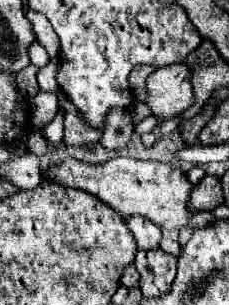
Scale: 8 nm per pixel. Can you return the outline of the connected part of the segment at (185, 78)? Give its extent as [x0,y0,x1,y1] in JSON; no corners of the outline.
[147,63,195,119]

